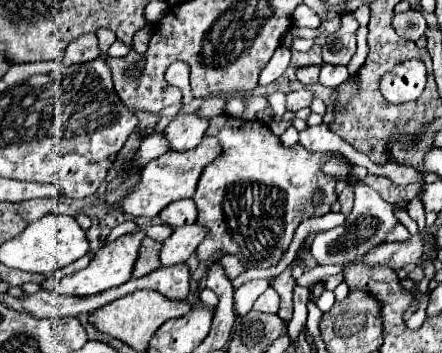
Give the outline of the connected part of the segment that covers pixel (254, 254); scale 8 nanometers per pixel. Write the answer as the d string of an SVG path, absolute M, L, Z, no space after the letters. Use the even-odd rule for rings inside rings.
M226 115L214 117L210 121L206 135L216 135L220 139L224 155L218 157L214 163L210 163L202 171L198 189L192 197L198 207L198 223L208 227L206 239L196 249L200 263L210 261L216 253L222 251L224 255L238 255L238 259L242 259L242 265L246 269L254 269L254 267L266 269L266 267L278 265L278 261L282 259L282 255L286 253L286 249L292 241L292 235L294 235L294 229L298 227L298 223L308 217L326 215L330 211L332 203L338 201L336 179L322 175L322 163L326 159L330 159L330 155L338 155L338 153L310 153L300 143L296 143L292 147L284 147L266 123L244 121L244 119L234 119L234 117L226 117ZM318 189L324 191L326 199L324 199L324 205L312 207L310 201Z

